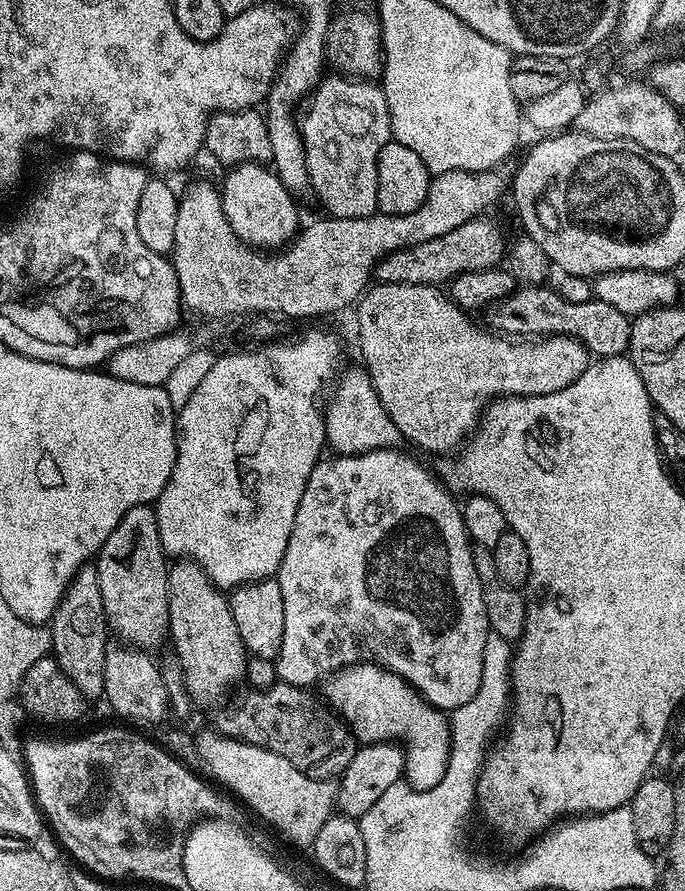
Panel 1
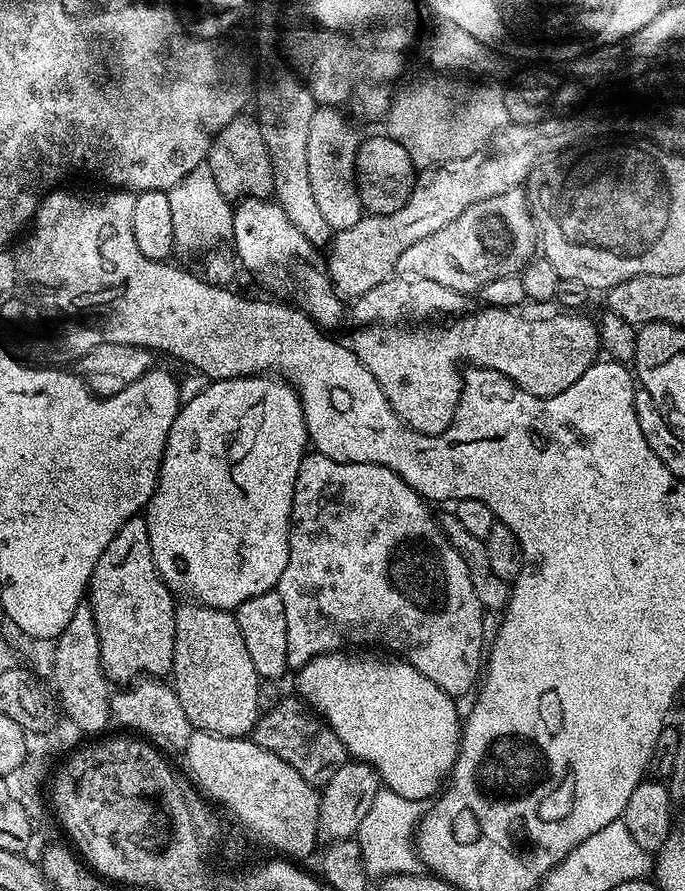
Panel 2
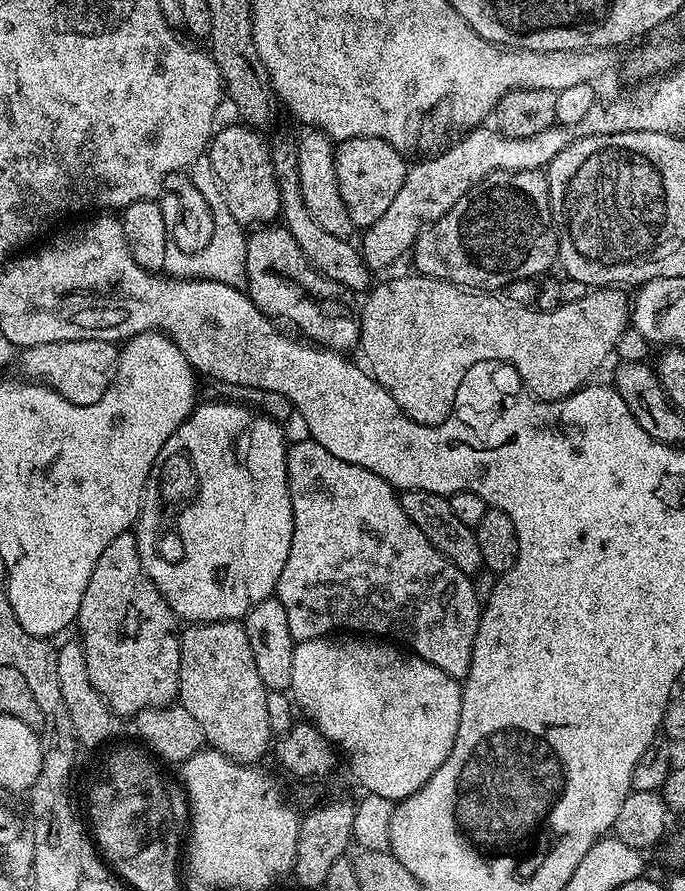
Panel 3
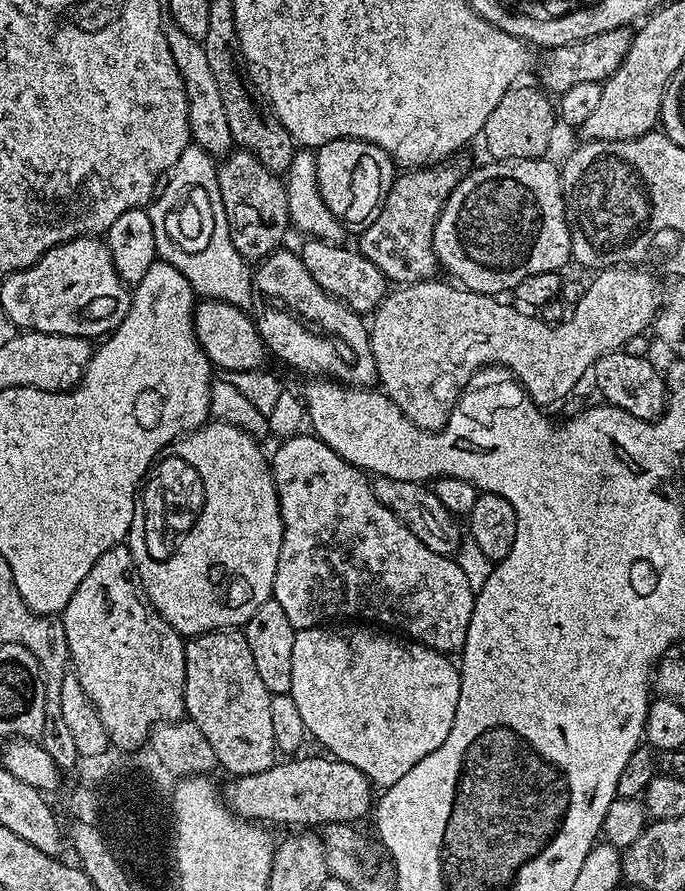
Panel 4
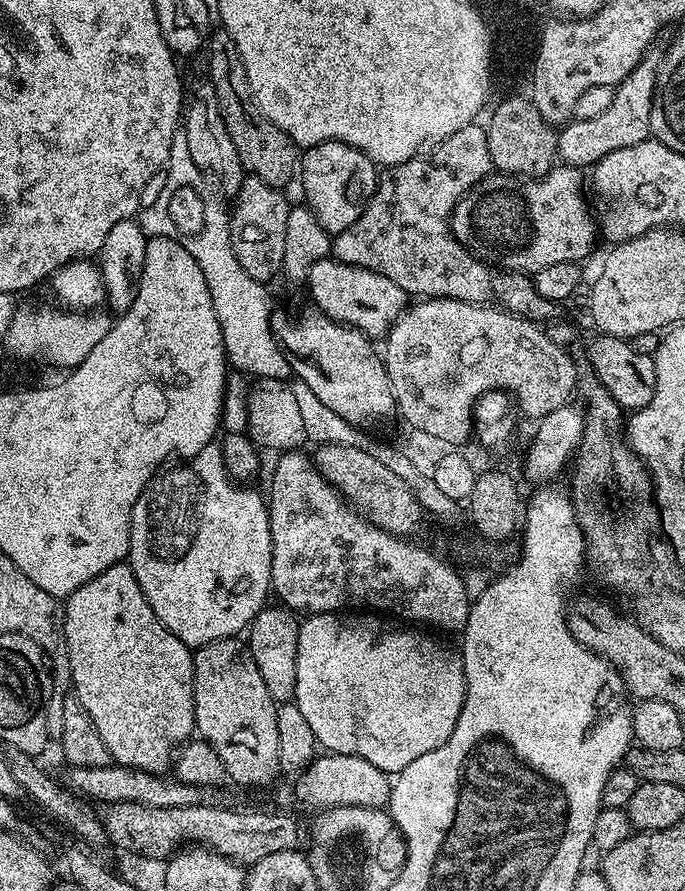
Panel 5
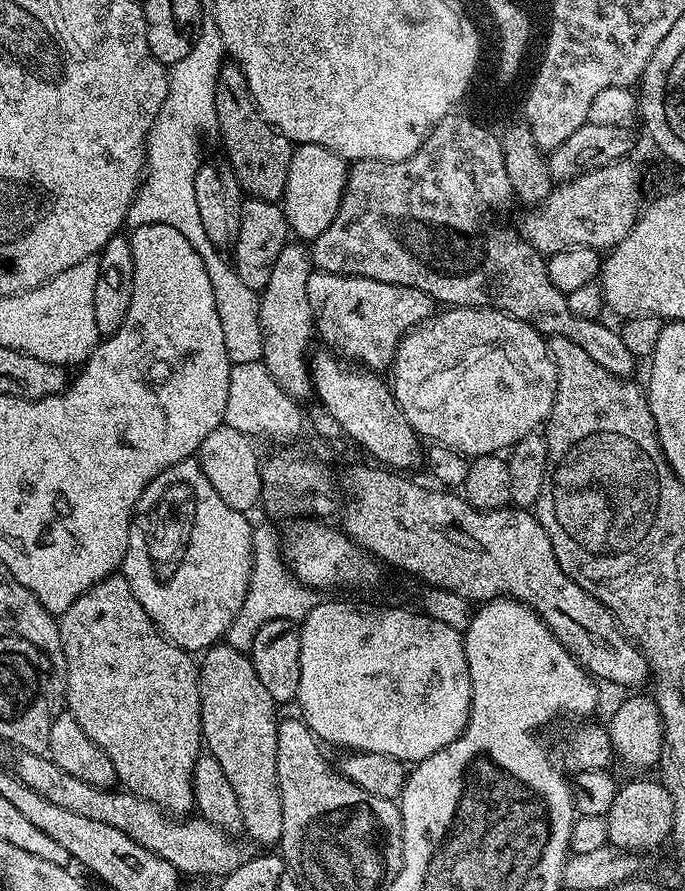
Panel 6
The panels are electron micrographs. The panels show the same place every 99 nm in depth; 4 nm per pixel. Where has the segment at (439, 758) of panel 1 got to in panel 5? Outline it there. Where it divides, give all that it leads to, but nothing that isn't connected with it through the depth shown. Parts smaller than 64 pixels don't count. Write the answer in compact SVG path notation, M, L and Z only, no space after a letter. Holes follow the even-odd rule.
M347 611L342 612L313 612L305 615L300 620L300 629L298 630L298 682L296 683L295 703L298 710L306 718L306 726L314 734L317 745L328 752L337 752L347 756L357 756L366 758L366 762L374 762L378 770L389 774L398 774L414 758L422 758L422 754L430 754L430 750L438 750L450 734L454 734L458 714L462 714L464 705L464 695L468 683L464 681L464 657L459 651L447 648L440 640L435 640L432 636L427 636L427 631L417 630L412 626L401 626L399 623L385 618L380 614L349 614Z

